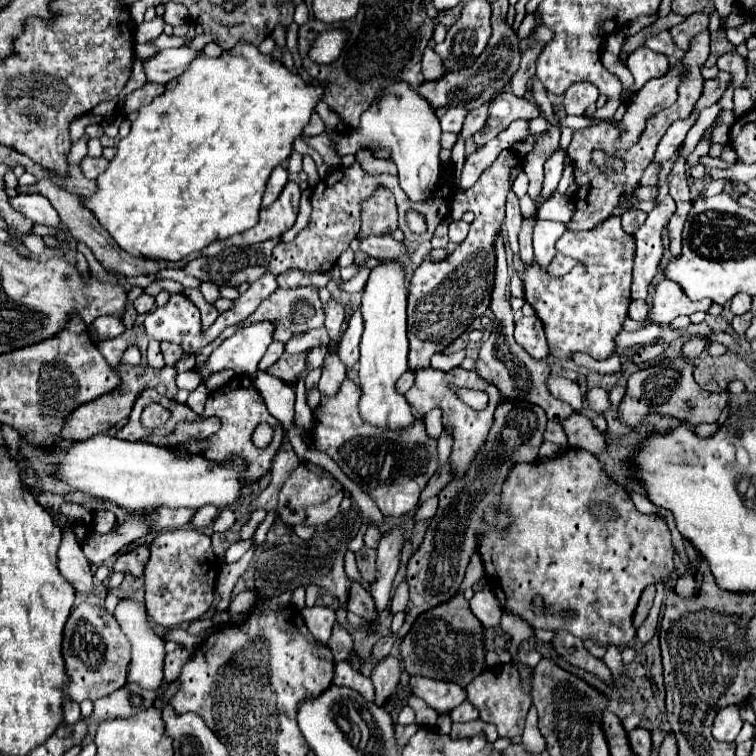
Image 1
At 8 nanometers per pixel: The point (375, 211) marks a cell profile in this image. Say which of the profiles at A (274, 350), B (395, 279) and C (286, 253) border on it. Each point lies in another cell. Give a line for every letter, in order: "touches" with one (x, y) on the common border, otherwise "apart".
A: apart
B: apart
C: touches (366, 197)

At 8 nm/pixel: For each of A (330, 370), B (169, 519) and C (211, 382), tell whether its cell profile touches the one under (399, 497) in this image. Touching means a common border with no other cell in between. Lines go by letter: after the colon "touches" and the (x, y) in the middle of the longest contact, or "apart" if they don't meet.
A: touches (337, 392)
B: apart
C: apart

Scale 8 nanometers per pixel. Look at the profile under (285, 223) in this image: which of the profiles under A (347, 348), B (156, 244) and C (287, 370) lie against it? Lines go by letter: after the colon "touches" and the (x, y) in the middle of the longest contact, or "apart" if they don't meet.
A: apart
B: touches (236, 233)
C: apart

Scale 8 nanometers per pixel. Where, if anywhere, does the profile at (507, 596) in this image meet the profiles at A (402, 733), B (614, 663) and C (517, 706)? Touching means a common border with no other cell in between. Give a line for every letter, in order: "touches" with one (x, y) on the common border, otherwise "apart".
A: apart
B: touches (614, 646)
C: apart

